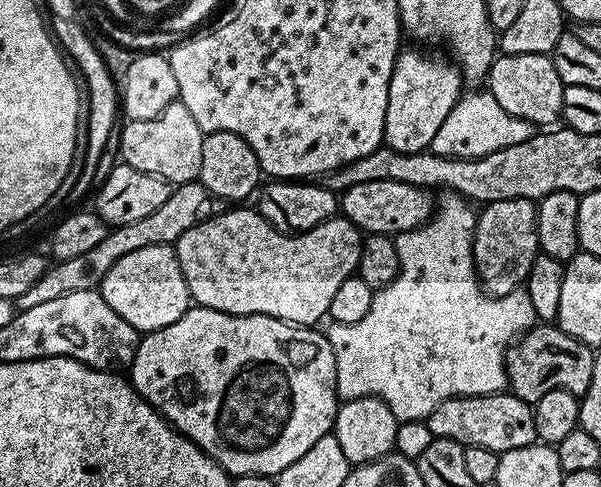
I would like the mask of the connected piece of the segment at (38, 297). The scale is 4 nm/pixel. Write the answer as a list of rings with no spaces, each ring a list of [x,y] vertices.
[[[200,181],[178,183],[174,186],[171,197],[167,197],[167,201],[160,209],[155,209],[155,213],[142,217],[139,221],[131,221],[131,225],[110,229],[107,237],[103,237],[103,241],[99,241],[99,245],[95,245],[95,249],[90,249],[88,253],[70,259],[58,259],[52,265],[46,266],[43,277],[39,277],[39,281],[35,281],[31,289],[27,289],[17,298],[16,310],[31,309],[55,297],[63,297],[63,293],[83,293],[100,288],[103,277],[107,277],[111,265],[115,265],[119,257],[127,257],[127,253],[135,253],[135,249],[147,249],[151,245],[176,244],[179,236],[187,229],[214,213],[226,210],[226,207],[226,200],[211,198]]]

